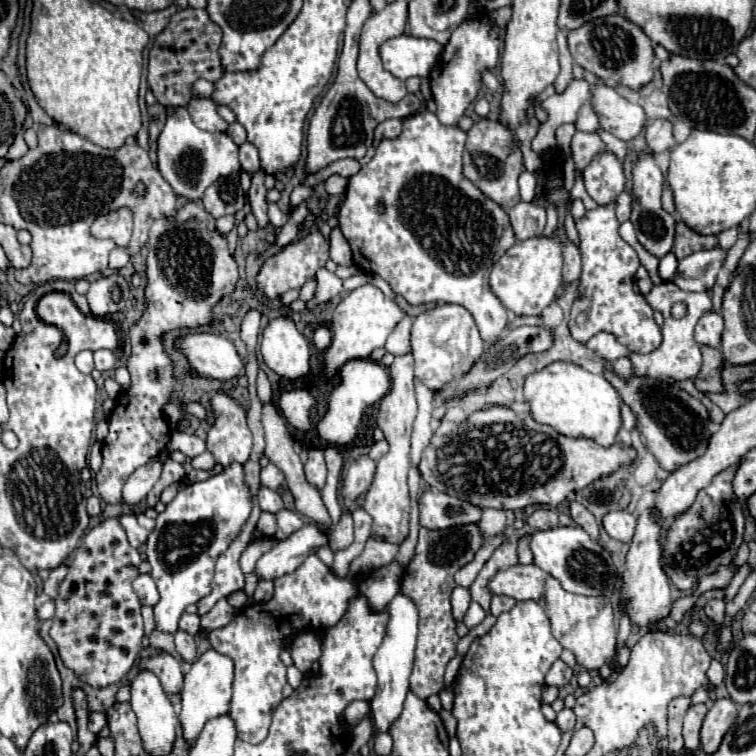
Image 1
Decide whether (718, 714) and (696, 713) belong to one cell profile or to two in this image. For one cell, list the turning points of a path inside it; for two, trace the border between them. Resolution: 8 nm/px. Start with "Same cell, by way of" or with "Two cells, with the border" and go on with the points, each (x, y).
Two cells, with the border (699, 749), (701, 744), (700, 732), (702, 729), (704, 718), (706, 717), (706, 714), (709, 710), (709, 704)

